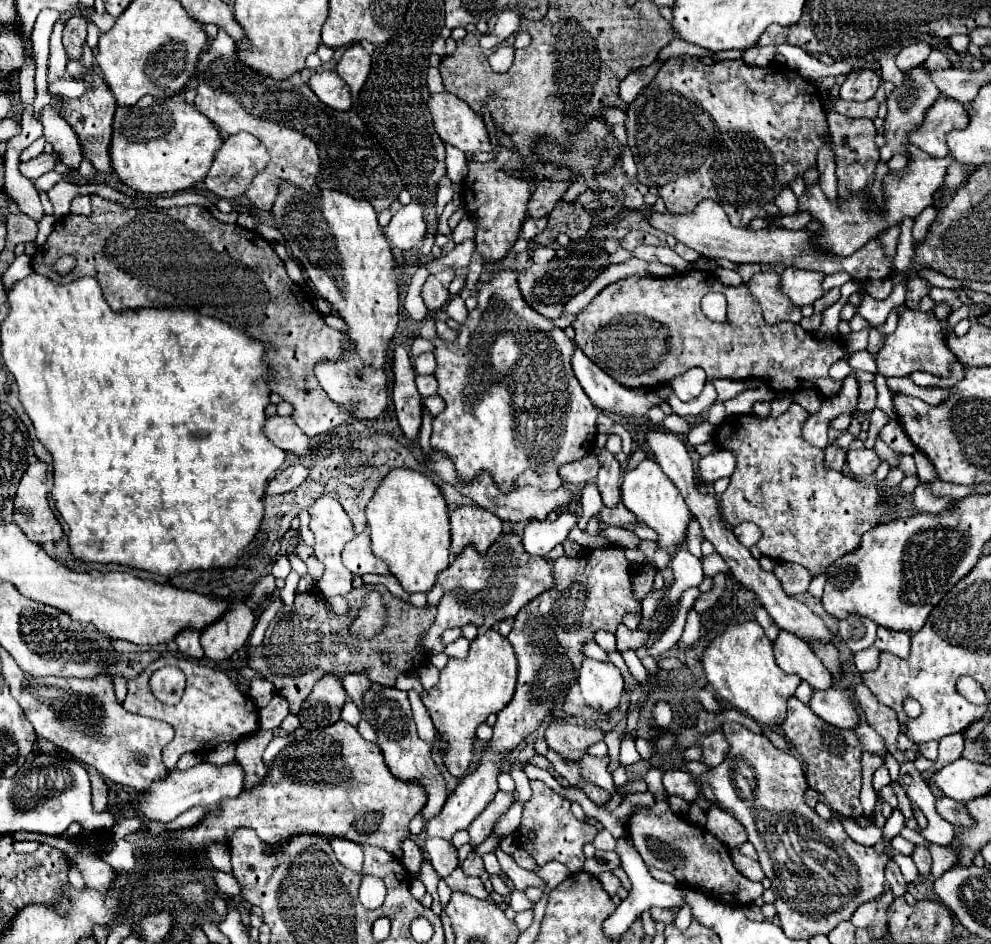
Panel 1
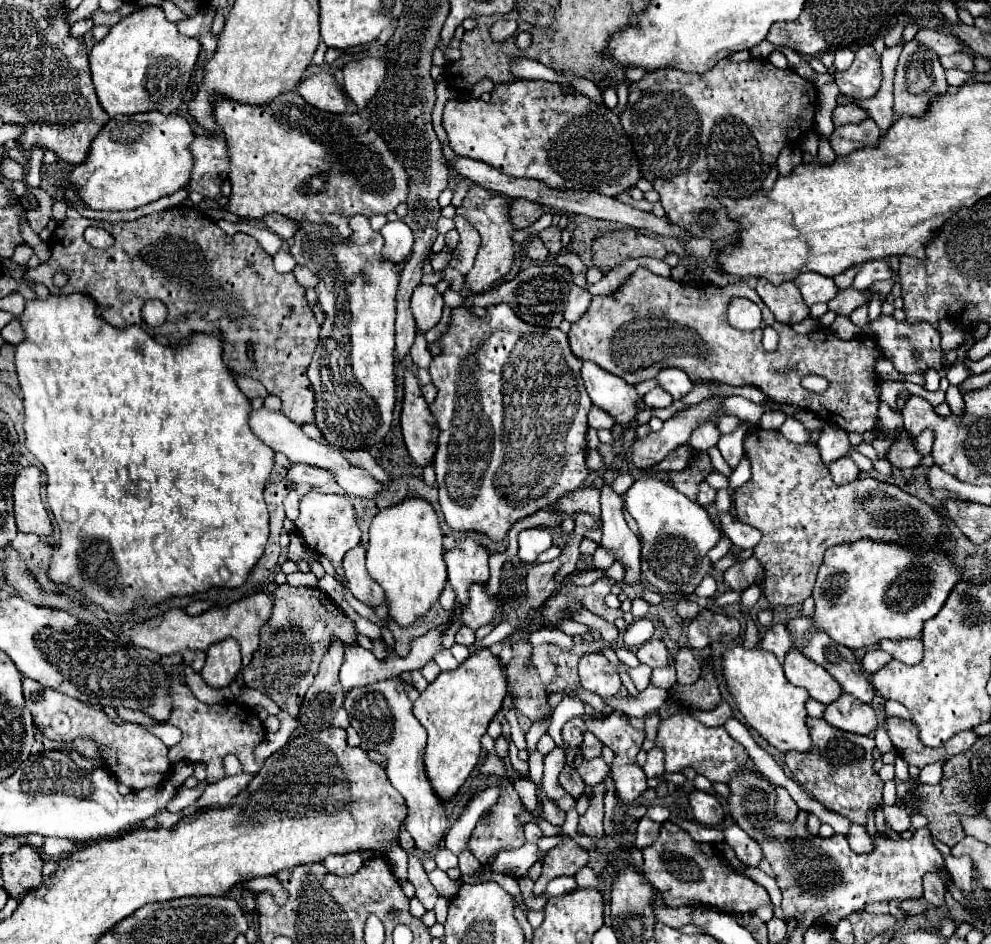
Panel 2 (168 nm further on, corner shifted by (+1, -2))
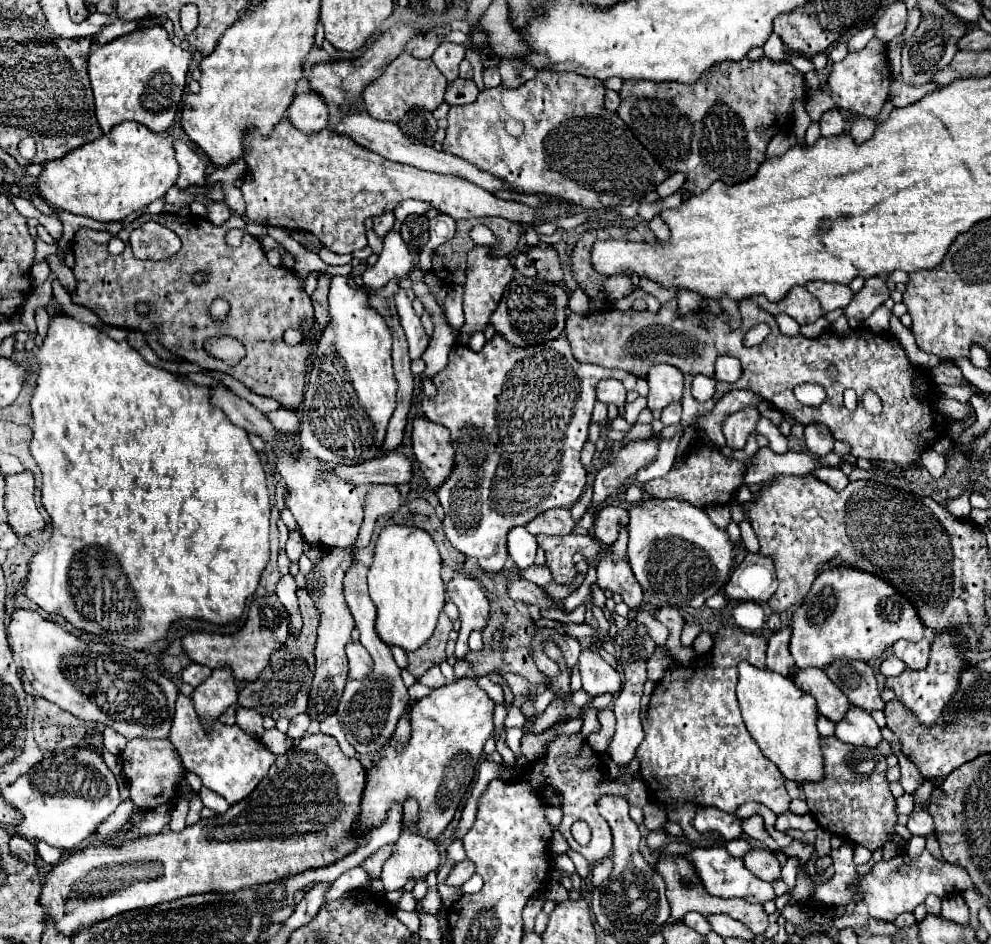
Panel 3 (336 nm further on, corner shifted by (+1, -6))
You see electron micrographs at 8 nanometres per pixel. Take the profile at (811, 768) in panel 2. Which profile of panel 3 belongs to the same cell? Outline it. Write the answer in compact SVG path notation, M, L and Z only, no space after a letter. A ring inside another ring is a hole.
M821 738L823 758L825 758L825 778L815 784L803 784L805 802L809 804L811 816L817 820L817 824L827 830L833 836L849 838L853 844L861 844L875 852L877 848L883 848L885 842L891 842L895 836L895 824L897 824L897 812L895 812L895 798L889 790L889 782L885 778L887 774L887 762L885 756L877 748L865 748L865 746L853 746L845 744L839 738Z

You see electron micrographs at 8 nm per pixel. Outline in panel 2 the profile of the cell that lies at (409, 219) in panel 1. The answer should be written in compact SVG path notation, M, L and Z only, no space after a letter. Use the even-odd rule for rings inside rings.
M395 220L395 222L387 222L381 228L381 236L385 238L385 246L383 246L383 256L395 264L401 264L409 258L415 236L413 230L403 222L403 220Z

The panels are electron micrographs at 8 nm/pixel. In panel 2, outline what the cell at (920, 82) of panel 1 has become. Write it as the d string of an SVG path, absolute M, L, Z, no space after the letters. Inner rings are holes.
M915 40L907 42L903 46L903 52L899 56L897 72L895 72L895 106L893 106L893 116L923 116L931 100L937 96L943 96L947 92L947 80L945 80L945 70L937 58L937 54L921 48Z

